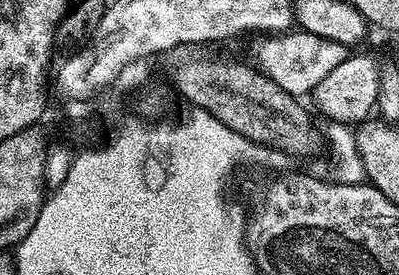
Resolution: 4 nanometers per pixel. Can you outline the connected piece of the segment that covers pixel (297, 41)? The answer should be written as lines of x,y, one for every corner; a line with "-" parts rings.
294,29
289,33
278,33
273,37
263,39
266,40
258,47
258,60
256,60
258,70
280,89
284,89
284,93
295,97
309,96
314,87
320,85
320,81
324,81
324,77
328,77
328,73
332,73
332,69
336,69
336,65
340,65
340,61
344,61
348,54
348,49
339,43
324,41
324,37
316,37
312,33
301,29

